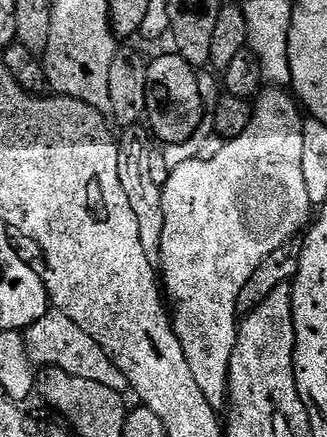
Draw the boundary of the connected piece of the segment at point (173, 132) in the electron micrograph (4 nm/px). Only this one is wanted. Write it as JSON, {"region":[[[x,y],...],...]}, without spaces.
{"region":[[[169,51],[165,57],[147,62],[146,75],[146,125],[151,136],[164,145],[189,140],[199,131],[204,113],[202,96],[198,93],[197,70],[186,63],[179,53]]]}

